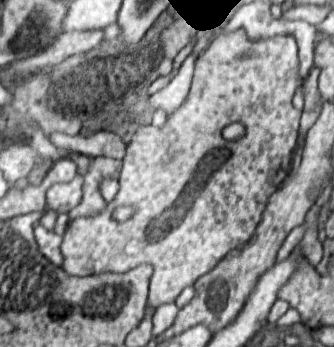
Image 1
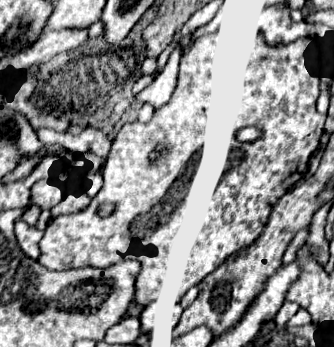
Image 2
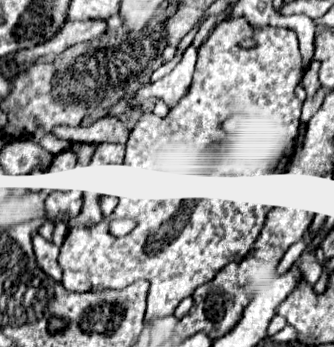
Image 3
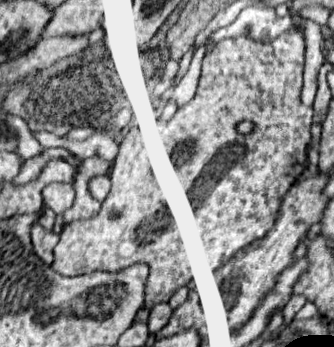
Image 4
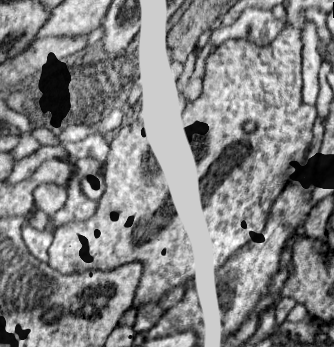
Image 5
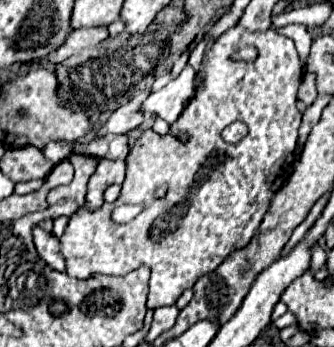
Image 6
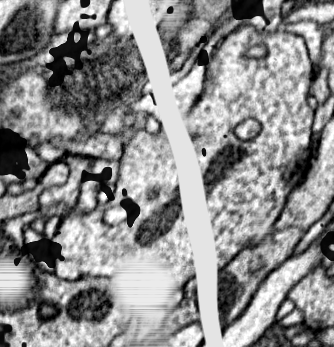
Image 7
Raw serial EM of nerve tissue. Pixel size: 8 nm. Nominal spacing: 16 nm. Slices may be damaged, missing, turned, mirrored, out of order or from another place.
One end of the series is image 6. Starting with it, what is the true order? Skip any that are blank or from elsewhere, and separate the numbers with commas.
6, 7, 3, 1, 2, 4, 5

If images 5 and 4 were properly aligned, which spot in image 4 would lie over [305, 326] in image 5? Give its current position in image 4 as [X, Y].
[315, 323]

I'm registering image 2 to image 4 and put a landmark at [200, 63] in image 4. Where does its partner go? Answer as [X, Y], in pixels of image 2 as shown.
[177, 62]

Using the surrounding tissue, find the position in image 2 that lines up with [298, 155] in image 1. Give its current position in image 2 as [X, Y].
[317, 159]

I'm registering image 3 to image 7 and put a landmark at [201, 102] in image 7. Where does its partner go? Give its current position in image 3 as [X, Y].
[191, 94]

